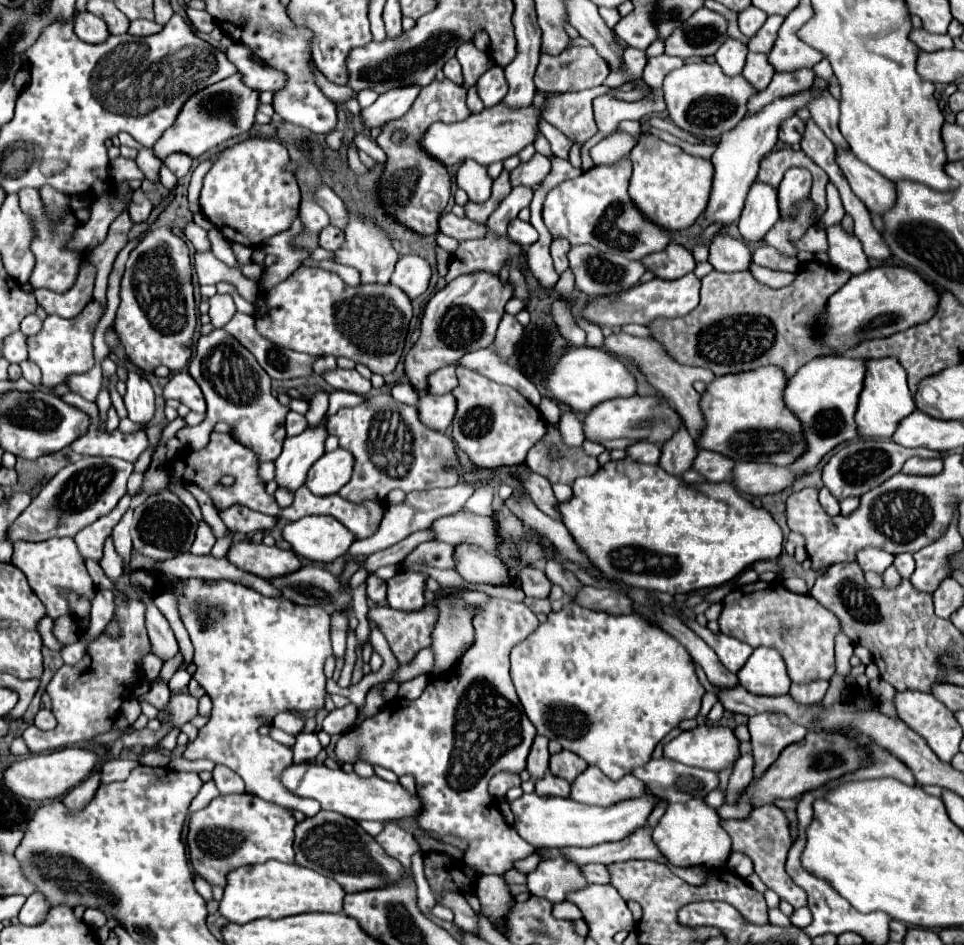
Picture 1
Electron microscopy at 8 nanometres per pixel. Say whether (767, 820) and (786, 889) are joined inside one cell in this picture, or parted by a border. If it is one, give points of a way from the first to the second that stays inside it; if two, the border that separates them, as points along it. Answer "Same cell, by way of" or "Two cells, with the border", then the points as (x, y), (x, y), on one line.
Same cell, by way of (768, 856)

